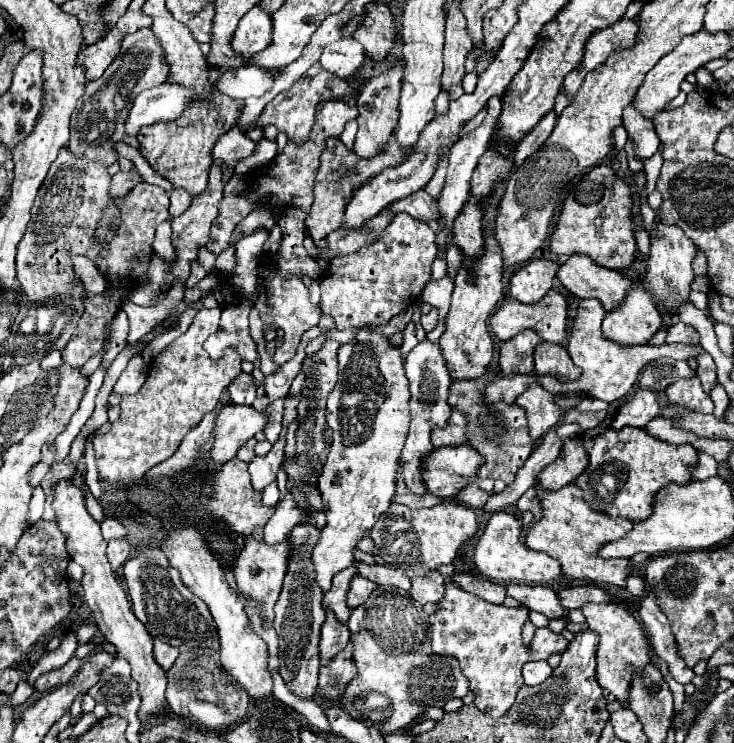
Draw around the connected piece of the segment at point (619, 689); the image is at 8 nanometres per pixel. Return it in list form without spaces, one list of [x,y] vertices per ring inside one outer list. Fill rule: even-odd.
[[[608,601],[608,605],[588,603],[582,607],[582,613],[586,617],[588,627],[596,631],[600,637],[598,651],[596,651],[596,659],[598,659],[596,679],[600,681],[602,689],[608,689],[610,693],[614,693],[614,697],[620,703],[626,703],[628,689],[630,689],[630,673],[626,667],[634,665],[634,669],[640,671],[644,665],[650,663],[650,647],[648,647],[646,633],[642,631],[642,625],[622,605],[614,601]]]

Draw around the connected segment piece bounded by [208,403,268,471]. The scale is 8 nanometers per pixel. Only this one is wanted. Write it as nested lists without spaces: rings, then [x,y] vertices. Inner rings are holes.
[[[226,403],[220,411],[220,417],[216,419],[216,433],[210,449],[208,469],[214,471],[226,461],[234,459],[236,451],[258,431],[264,431],[266,425],[268,425],[266,411],[258,411],[252,405]]]

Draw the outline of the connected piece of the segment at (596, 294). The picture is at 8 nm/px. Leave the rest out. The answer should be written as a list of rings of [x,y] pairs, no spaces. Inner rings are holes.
[[[570,255],[556,275],[570,293],[580,299],[600,299],[606,311],[614,309],[632,285],[628,277],[594,263],[586,255]]]

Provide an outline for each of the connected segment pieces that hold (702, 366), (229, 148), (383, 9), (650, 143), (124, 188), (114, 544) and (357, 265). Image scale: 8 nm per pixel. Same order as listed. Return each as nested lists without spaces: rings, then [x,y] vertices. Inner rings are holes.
[[[706,351],[700,353],[700,357],[696,357],[696,359],[698,359],[696,373],[698,373],[698,377],[700,377],[702,385],[704,385],[704,391],[708,393],[712,389],[712,385],[716,383],[716,363],[714,363],[712,355],[706,353]]]
[[[232,127],[224,137],[218,137],[216,145],[212,147],[212,159],[222,159],[224,169],[234,171],[234,167],[254,153],[256,143],[246,137],[246,133],[238,127]]]
[[[382,3],[368,5],[366,17],[358,25],[354,39],[364,45],[366,53],[372,59],[384,61],[398,41],[398,29],[396,29],[396,21],[390,7]]]
[[[628,105],[628,109],[624,109],[624,127],[628,131],[628,137],[634,139],[636,143],[636,155],[640,157],[650,157],[654,155],[654,151],[658,149],[660,139],[656,137],[654,131],[654,123],[652,121],[644,121],[644,117],[640,117],[640,113],[636,113],[636,109],[632,109],[632,105]]]
[[[118,171],[114,177],[112,177],[112,185],[110,185],[110,191],[114,195],[124,195],[128,193],[136,183],[140,183],[142,177],[138,171]]]
[[[122,537],[122,539],[112,539],[108,543],[108,561],[112,565],[114,571],[118,571],[130,557],[130,543],[128,543],[128,537]]]
[[[398,213],[386,231],[388,233],[378,243],[362,247],[352,255],[332,259],[328,269],[322,275],[320,307],[322,307],[324,315],[330,315],[334,319],[334,323],[340,331],[350,329],[350,327],[362,327],[362,325],[386,325],[394,315],[398,315],[400,311],[406,311],[410,305],[414,305],[420,299],[424,285],[430,281],[432,261],[438,251],[438,247],[434,243],[434,239],[436,239],[434,231],[426,223],[414,219],[408,213]]]

